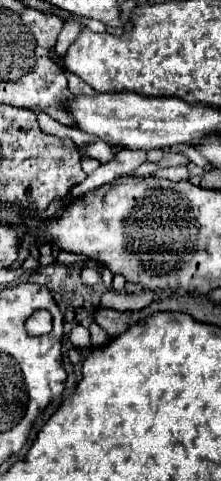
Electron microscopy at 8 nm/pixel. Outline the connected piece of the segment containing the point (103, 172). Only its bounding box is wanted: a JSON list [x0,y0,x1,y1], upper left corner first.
[70,148,146,196]

